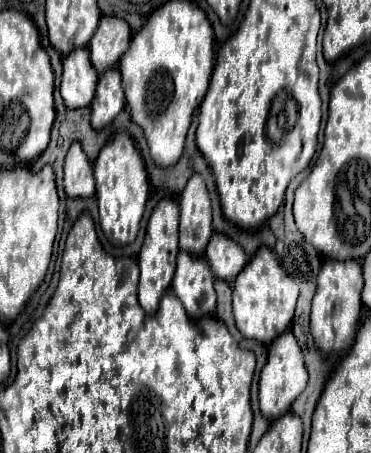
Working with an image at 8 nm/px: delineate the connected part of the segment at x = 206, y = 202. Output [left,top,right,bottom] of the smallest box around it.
[180,173,212,255]

